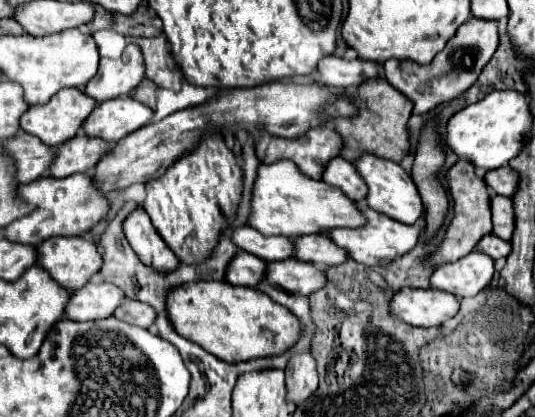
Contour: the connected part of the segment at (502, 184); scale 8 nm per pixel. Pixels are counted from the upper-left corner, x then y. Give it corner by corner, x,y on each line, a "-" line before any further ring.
510,166
488,170
484,174
484,182
488,184
488,188
500,196
512,196
512,192
516,192
516,180
516,170
512,170

